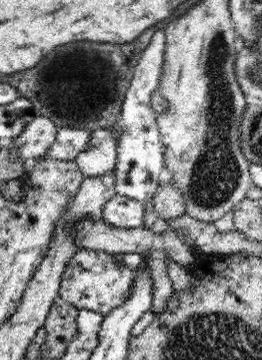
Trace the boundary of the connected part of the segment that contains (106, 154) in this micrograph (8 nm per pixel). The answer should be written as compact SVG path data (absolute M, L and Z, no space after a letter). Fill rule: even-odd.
M113 128L91 131L85 150L74 160L84 177L103 176L115 170L118 158L115 138Z

